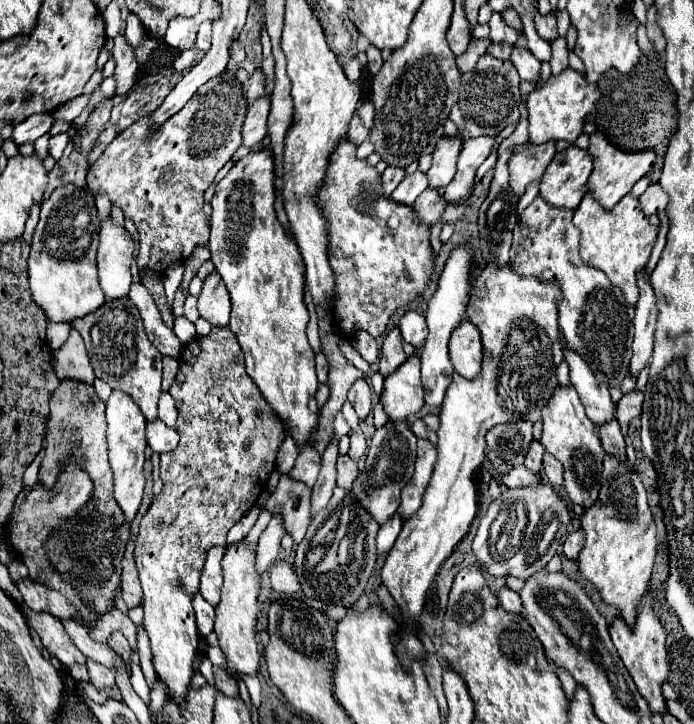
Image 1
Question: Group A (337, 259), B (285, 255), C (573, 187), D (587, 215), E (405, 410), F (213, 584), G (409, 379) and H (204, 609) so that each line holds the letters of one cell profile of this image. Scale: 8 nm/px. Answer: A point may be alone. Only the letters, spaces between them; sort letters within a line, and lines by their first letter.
A
B
C
D
E G
F
H

